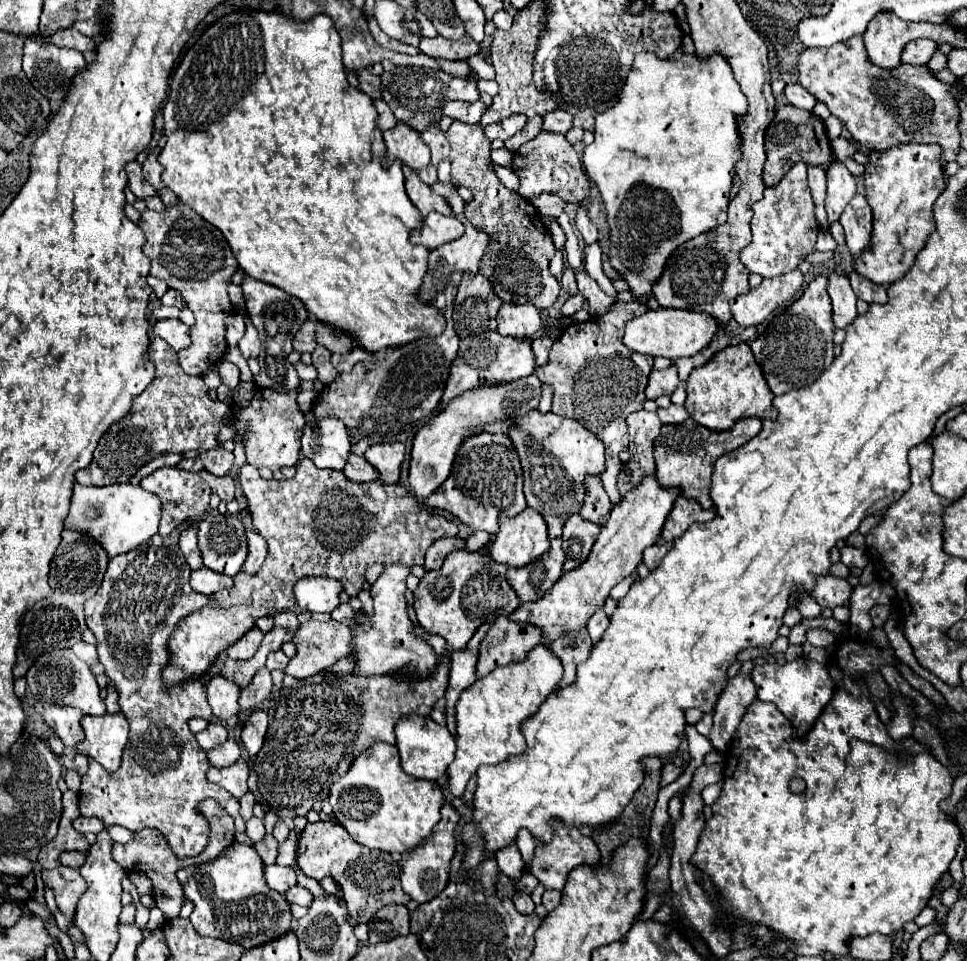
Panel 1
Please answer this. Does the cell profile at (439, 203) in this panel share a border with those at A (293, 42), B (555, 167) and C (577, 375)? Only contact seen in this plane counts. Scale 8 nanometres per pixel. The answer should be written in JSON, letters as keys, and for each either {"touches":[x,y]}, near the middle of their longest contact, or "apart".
{"A":{"touches":[408,195]},"B":"apart","C":"apart"}

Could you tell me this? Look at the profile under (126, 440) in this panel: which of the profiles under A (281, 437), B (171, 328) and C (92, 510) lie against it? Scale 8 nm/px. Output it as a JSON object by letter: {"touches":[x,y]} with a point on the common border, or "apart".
{"A":{"touches":[219,427]},"B":{"touches":[165,341]},"C":{"touches":[102,485]}}

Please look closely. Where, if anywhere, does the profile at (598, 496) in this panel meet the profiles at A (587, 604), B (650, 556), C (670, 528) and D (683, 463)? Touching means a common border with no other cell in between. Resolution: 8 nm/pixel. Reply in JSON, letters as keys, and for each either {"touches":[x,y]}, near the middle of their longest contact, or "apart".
{"A":{"touches":[608,516]},"B":"apart","C":"apart","D":"apart"}

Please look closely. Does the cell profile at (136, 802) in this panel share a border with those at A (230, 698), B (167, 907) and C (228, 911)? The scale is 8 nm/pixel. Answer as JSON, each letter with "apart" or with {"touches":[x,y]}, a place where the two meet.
{"A":{"touches":[206,697]},"B":{"touches":[163,835]},"C":{"touches":[244,843]}}

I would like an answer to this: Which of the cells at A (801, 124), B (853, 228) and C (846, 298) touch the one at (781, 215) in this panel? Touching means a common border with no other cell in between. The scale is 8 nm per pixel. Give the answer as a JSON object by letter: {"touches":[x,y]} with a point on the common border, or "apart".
{"A":{"touches":[781,178]},"B":"apart","C":"apart"}

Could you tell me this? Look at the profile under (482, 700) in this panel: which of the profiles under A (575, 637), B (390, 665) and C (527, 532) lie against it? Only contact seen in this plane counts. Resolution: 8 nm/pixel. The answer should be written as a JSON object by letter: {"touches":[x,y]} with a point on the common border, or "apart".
{"A":{"touches":[560,662]},"B":"apart","C":"apart"}

